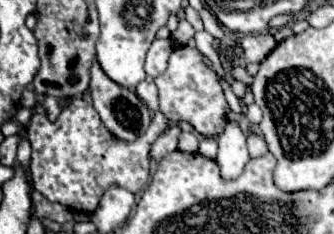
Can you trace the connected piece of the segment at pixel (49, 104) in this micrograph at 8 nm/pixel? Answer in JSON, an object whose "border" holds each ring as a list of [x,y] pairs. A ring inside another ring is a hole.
{"border":[[[45,96],[43,100],[41,100],[41,106],[45,108],[45,112],[47,112],[47,118],[51,120],[51,122],[55,122],[55,118],[59,116],[59,112],[61,112],[61,106],[59,106],[59,102],[53,98],[53,96]]]}

